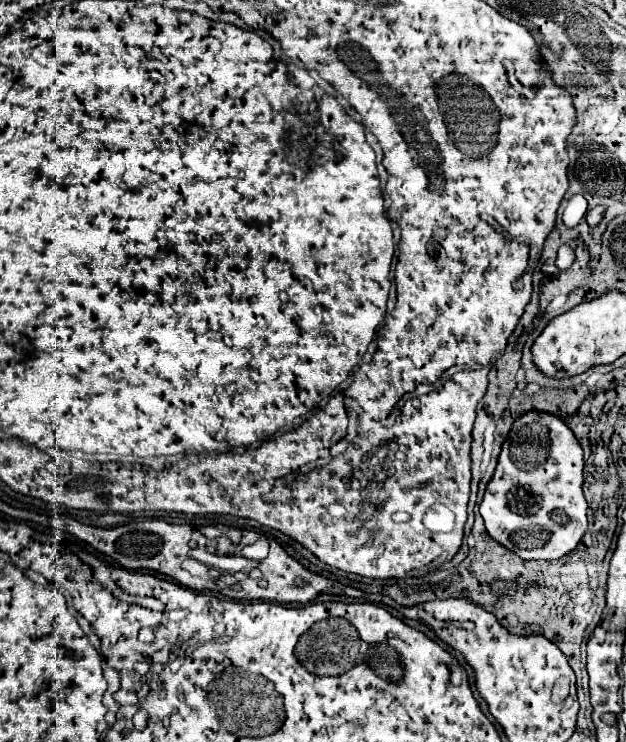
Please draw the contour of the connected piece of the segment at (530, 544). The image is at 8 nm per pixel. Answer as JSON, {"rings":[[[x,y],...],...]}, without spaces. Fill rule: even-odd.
{"rings":[[[523,412],[501,446],[495,474],[481,502],[489,536],[521,538],[521,558],[555,560],[569,554],[587,530],[582,484],[583,450],[565,420],[549,412]],[[535,500],[539,500],[537,510]]]}

